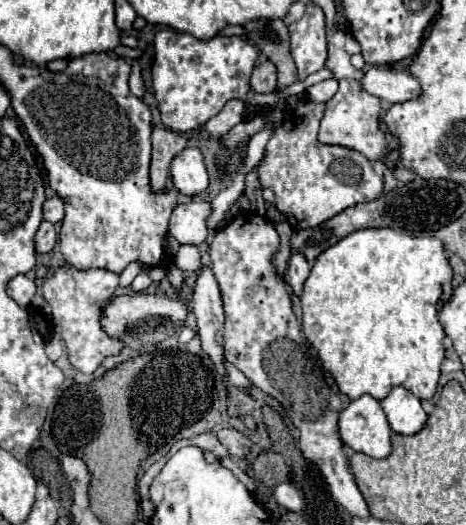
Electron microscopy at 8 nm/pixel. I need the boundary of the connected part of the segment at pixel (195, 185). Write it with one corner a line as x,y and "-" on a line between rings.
183,148
171,162
171,180
177,192
197,196
207,188
207,168
197,148

